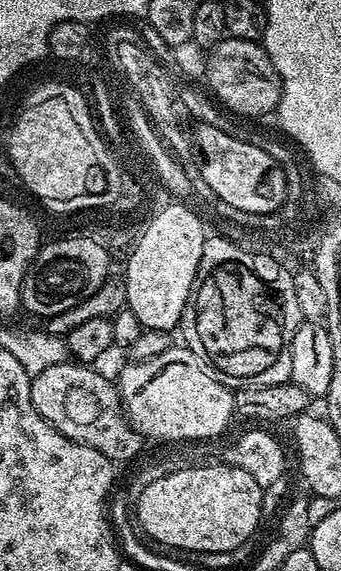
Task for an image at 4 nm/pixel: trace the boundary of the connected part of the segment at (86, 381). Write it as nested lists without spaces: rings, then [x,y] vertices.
[[[70,359],[52,367],[44,367],[44,371],[30,378],[32,403],[38,414],[52,427],[56,427],[60,435],[80,443],[87,450],[95,449],[107,461],[130,461],[141,451],[144,438],[130,424],[117,384],[94,369],[97,368]]]

